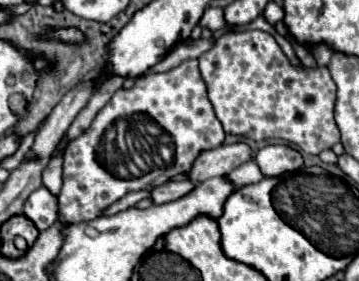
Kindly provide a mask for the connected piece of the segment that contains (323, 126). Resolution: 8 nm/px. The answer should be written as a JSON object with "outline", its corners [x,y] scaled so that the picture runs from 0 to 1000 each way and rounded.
{"outline":[[[733,107],[627,114],[588,178],[554,199],[554,242],[632,477],[677,477],[699,498],[783,491],[855,548],[889,548],[944,505],[944,456],[928,427],[939,313],[916,249],[811,235],[755,121]]]}

